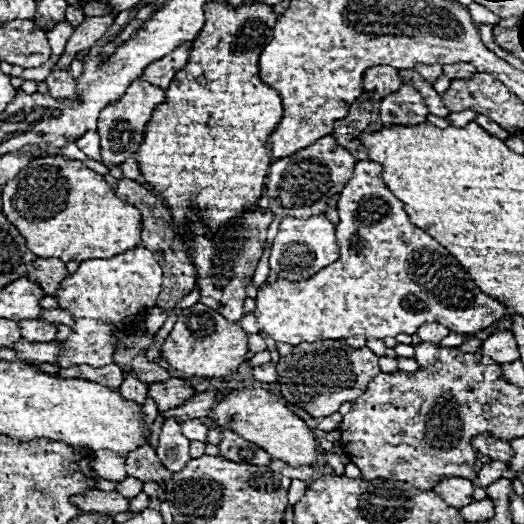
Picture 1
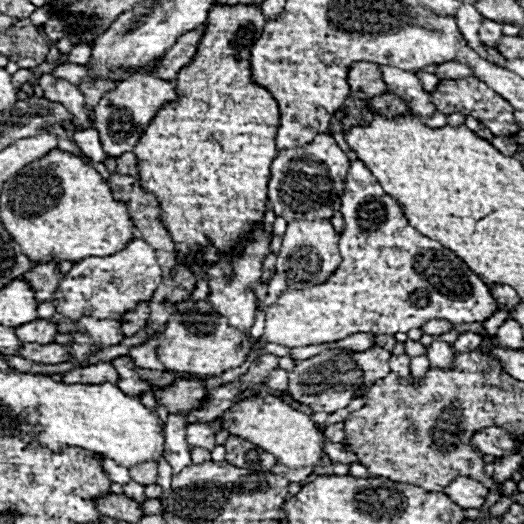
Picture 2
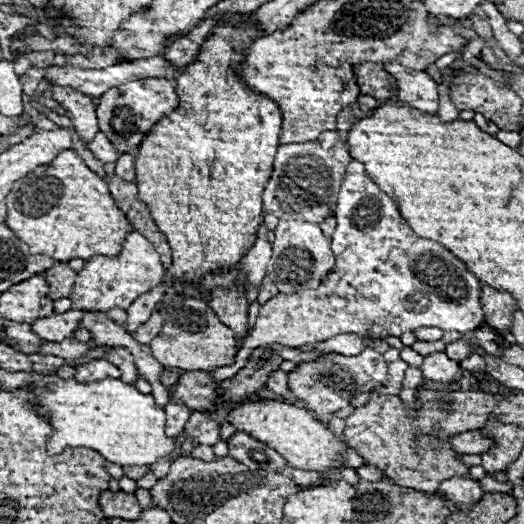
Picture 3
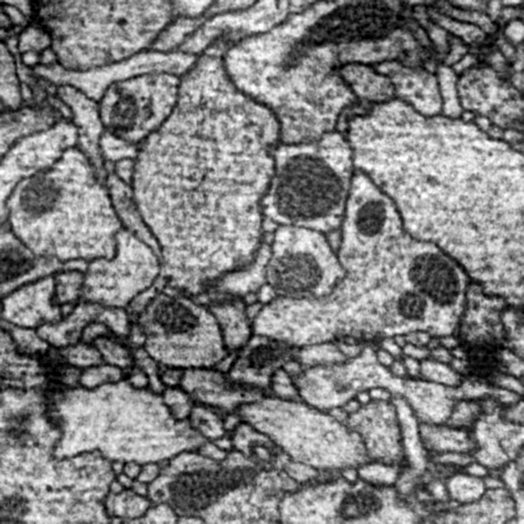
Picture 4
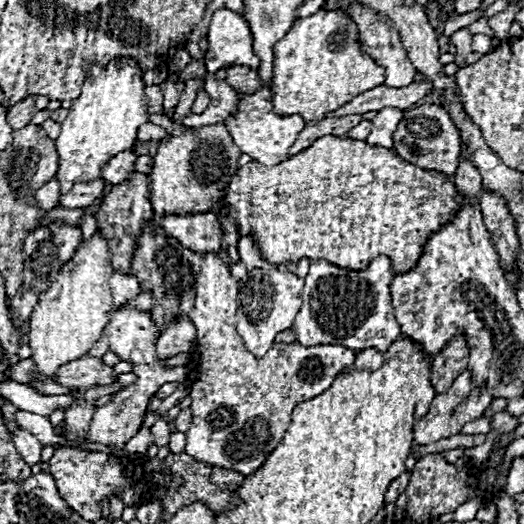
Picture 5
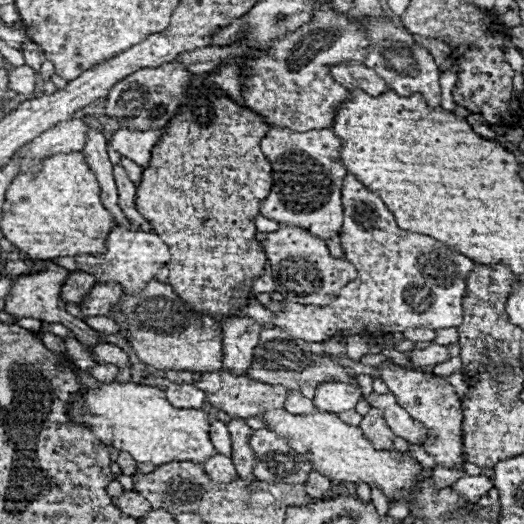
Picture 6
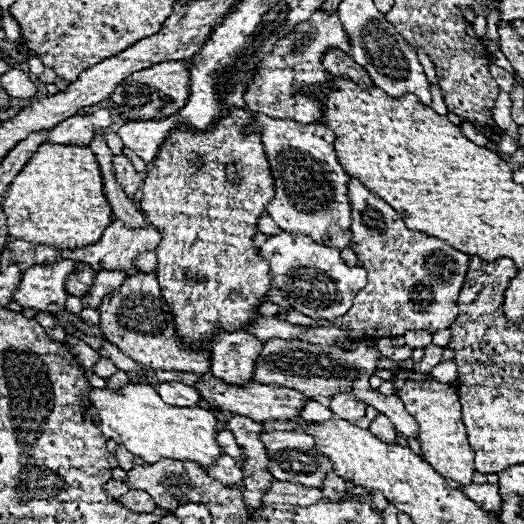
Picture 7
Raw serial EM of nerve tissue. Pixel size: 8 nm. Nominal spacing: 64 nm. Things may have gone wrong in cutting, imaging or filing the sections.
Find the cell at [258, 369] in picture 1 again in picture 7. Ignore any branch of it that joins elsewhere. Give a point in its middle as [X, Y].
[312, 411]

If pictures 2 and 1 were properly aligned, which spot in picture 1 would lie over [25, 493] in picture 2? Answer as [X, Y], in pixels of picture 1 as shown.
[17, 493]

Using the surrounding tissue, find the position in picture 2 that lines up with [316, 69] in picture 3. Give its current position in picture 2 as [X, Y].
[306, 65]

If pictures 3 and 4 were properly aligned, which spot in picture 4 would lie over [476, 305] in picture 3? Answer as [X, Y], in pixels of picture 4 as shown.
[465, 310]

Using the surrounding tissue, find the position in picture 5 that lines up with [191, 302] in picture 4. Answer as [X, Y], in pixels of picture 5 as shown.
[225, 189]

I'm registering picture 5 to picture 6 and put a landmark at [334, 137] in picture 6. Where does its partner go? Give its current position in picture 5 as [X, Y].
[390, 335]

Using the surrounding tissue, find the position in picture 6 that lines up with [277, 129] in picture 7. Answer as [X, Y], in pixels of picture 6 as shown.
[277, 134]

